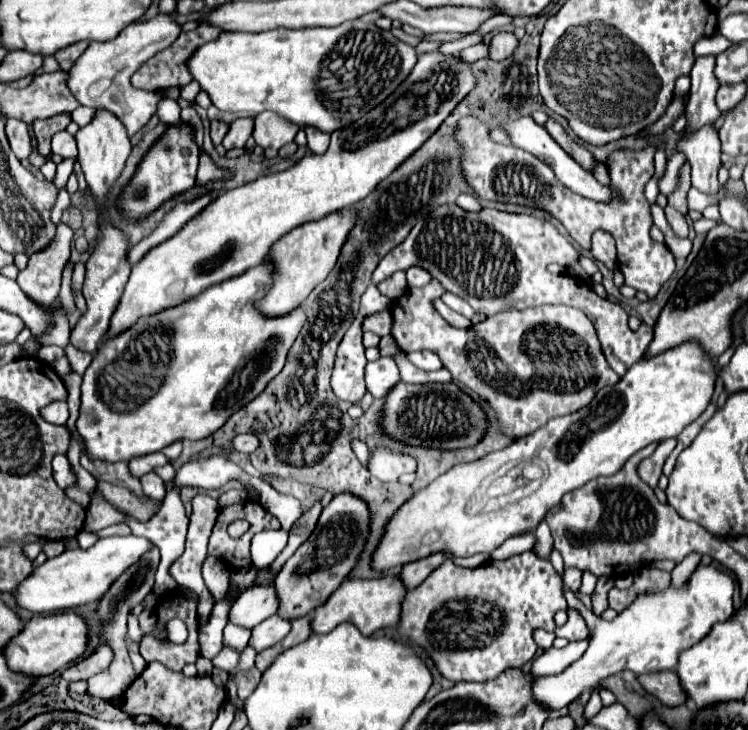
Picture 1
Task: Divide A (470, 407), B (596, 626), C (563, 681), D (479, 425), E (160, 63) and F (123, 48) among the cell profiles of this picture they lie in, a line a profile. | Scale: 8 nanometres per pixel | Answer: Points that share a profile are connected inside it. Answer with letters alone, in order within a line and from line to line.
A D
B C
E
F

